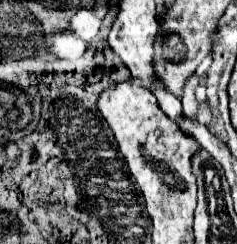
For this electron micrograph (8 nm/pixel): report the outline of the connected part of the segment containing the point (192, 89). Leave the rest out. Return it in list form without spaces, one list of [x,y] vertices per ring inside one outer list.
[[[192,74],[190,76],[190,80],[188,80],[188,86],[184,88],[184,98],[182,98],[182,112],[184,112],[184,116],[188,118],[188,120],[192,120],[192,122],[196,122],[198,120],[198,106],[200,106],[200,102],[198,102],[198,98],[196,98],[196,88],[198,88],[198,84],[202,82],[202,76],[198,76],[198,74]]]

